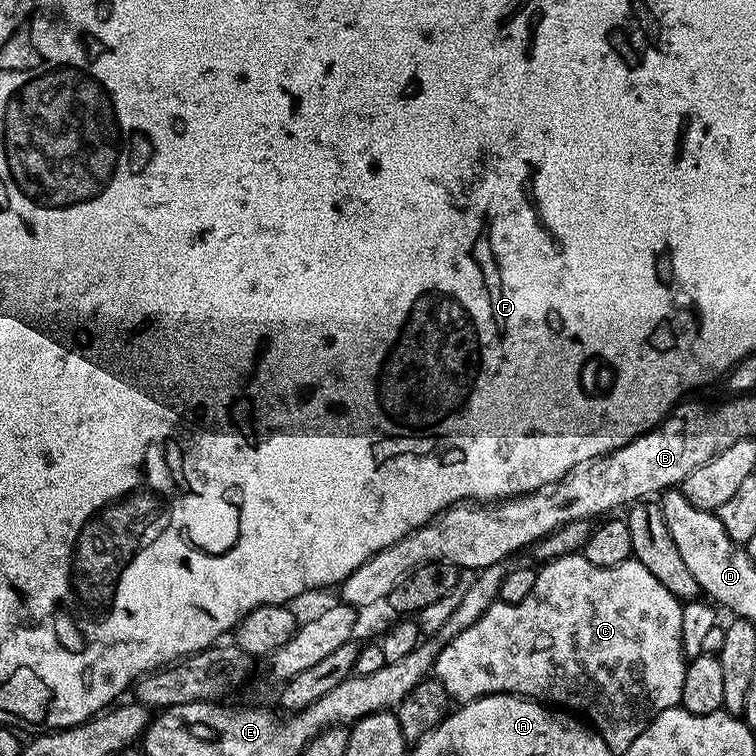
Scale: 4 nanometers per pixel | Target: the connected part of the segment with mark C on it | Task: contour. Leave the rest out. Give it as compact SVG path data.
M583 554L560 556L556 560L547 561L537 571L534 590L530 590L530 594L526 594L526 598L522 598L522 602L492 604L472 626L462 630L453 640L447 641L436 656L434 676L435 679L442 682L448 697L456 702L476 700L479 696L511 694L526 696L529 700L539 700L549 706L559 706L561 709L571 710L586 718L587 723L600 733L600 737L613 754L623 754L626 750L630 750L630 742L634 742L634 738L638 738L638 734L642 734L642 730L646 730L646 726L658 713L667 708L677 707L682 698L682 678L686 663L682 646L683 609L682 601L674 594L670 594L670 590L666 590L666 586L662 586L662 582L658 582L658 578L654 578L654 574L650 574L650 570L646 570L646 566L642 566L642 562L638 562L635 558L622 562L618 566L603 568L594 566L594 562L586 562Z

